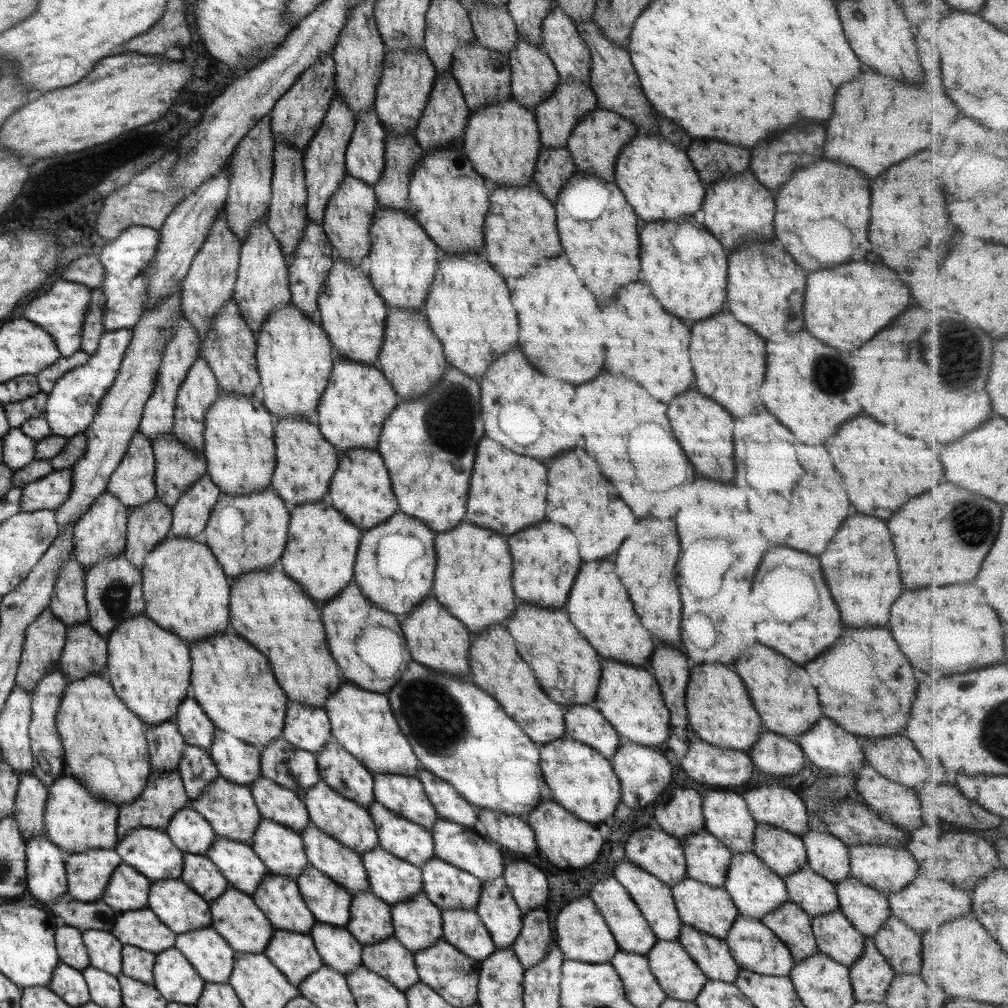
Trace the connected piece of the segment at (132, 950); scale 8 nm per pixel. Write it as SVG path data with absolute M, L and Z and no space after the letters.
M128 944L121 947L122 975L149 986L154 984L152 975L154 960L155 955L152 952L145 952Z

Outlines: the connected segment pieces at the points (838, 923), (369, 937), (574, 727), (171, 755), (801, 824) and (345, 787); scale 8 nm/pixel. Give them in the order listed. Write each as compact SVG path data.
M839 910L810 919L818 952L831 960L851 966L862 955L863 939Z
M369 890L358 892L352 897L350 904L349 922L345 928L355 937L355 940L360 944L375 944L389 938L394 933L392 927L391 907L382 900L373 896Z
M592 704L567 707L564 714L565 736L586 744L610 763L622 739Z
M173 720L146 725L146 743L152 772L176 770L186 744Z
M773 784L745 790L741 795L756 824L779 828L799 837L808 831L808 813L799 794Z
M331 738L315 754L319 778L333 792L367 809L374 802L373 774Z

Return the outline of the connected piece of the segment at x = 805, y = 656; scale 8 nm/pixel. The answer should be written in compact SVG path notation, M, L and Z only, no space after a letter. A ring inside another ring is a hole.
M781 546L771 548L771 552L765 552L755 574L753 588L749 590L753 592L751 600L755 600L757 612L755 644L763 644L795 664L805 664L841 636L843 626L839 622L839 612L829 596L827 586L823 584L819 560L815 556ZM767 564L771 564L771 568Z

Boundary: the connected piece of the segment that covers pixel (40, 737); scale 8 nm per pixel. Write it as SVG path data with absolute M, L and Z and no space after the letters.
M50 670L37 684L37 687L31 692L31 722L30 737L31 748L35 763L29 772L31 776L38 777L39 782L46 787L51 786L60 776L66 774L64 764L64 748L62 747L61 737L56 729L55 715L60 708L61 698L68 681L63 678L63 674L58 670Z

